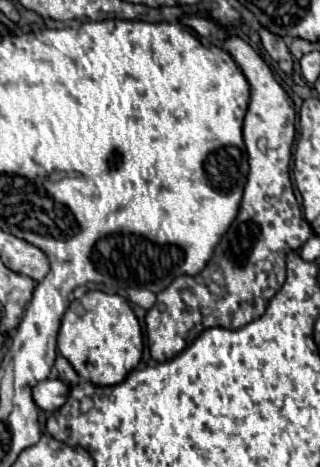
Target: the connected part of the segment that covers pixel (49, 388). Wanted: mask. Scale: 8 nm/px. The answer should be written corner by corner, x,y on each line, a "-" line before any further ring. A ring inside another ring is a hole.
46,379
32,389
32,399
42,411
54,413
62,407
62,401
66,401
66,393
68,387
60,379

